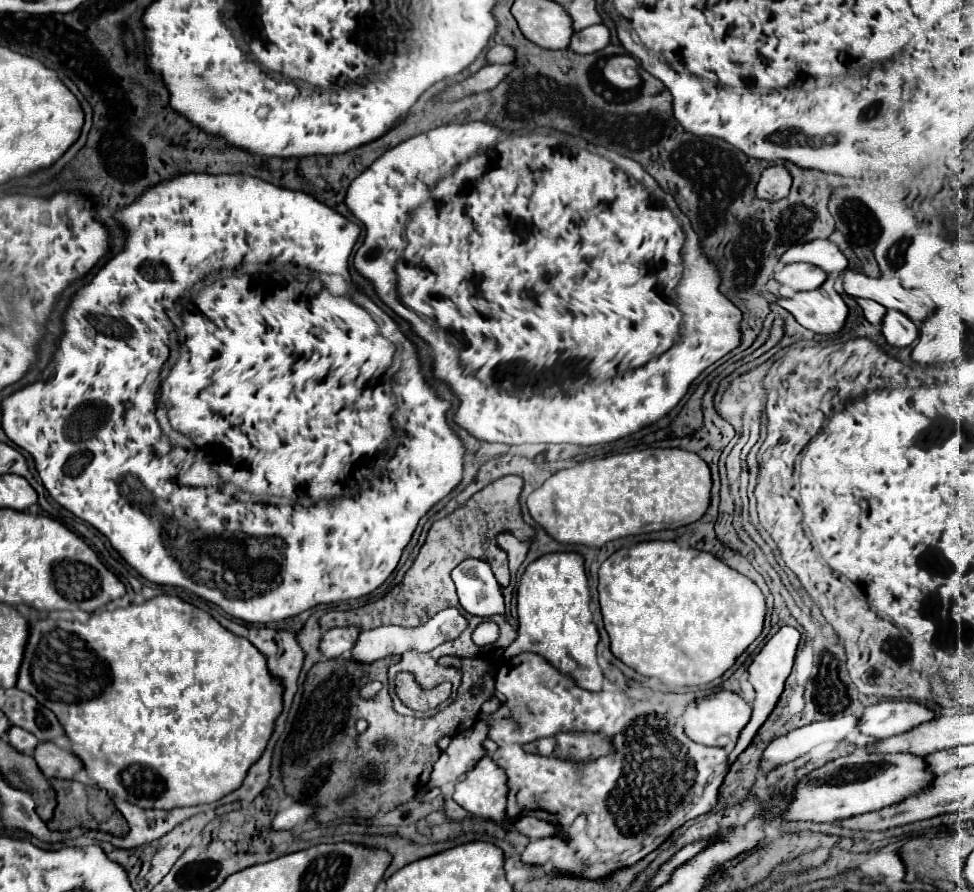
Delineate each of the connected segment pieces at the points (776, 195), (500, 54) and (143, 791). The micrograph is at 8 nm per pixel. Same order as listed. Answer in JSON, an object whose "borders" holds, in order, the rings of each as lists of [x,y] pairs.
{"borders":[[[[774,164],[762,172],[762,178],[756,186],[756,194],[758,198],[764,198],[764,200],[780,200],[788,196],[790,186],[792,186],[790,172],[782,164]]],[[[500,44],[500,46],[494,46],[488,50],[486,54],[488,62],[490,64],[510,64],[516,60],[516,50],[512,46],[506,46],[506,44]]],[[[156,596],[152,600],[146,600],[140,606],[130,604],[126,608],[116,608],[112,612],[106,610],[98,616],[90,616],[86,624],[78,620],[70,620],[70,622],[63,620],[61,610],[44,612],[44,619],[32,624],[30,640],[26,644],[26,656],[24,656],[16,686],[22,688],[24,692],[30,692],[42,706],[50,708],[58,716],[66,736],[72,740],[72,752],[78,758],[82,758],[84,770],[92,780],[96,780],[100,788],[112,790],[118,798],[146,810],[152,810],[152,808],[174,810],[184,806],[210,804],[238,790],[250,766],[260,760],[260,756],[264,754],[274,734],[274,724],[278,720],[278,714],[282,712],[282,696],[284,696],[284,686],[276,676],[270,676],[266,656],[262,656],[262,652],[250,646],[248,640],[238,638],[226,628],[222,628],[210,614],[194,608],[192,604],[176,596]]]]}

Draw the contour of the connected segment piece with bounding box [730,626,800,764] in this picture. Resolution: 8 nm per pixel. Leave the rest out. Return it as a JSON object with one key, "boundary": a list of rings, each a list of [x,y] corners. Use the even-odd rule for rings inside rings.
{"boundary":[[[782,626],[782,628],[764,644],[764,648],[760,650],[760,654],[752,660],[752,664],[750,664],[750,668],[748,668],[748,674],[750,674],[748,680],[750,680],[750,684],[752,684],[754,690],[756,690],[756,700],[754,700],[754,708],[752,708],[752,718],[750,718],[750,722],[742,728],[742,732],[740,732],[740,736],[738,736],[736,748],[730,752],[730,764],[736,760],[736,756],[738,756],[740,752],[744,752],[744,750],[748,748],[748,744],[752,742],[756,730],[764,724],[764,720],[768,718],[768,714],[770,714],[772,708],[776,706],[776,702],[778,702],[778,698],[780,698],[780,694],[782,694],[782,690],[784,690],[784,682],[786,682],[786,678],[790,676],[790,670],[792,670],[792,664],[794,664],[794,656],[796,656],[798,644],[800,644],[800,632],[798,632],[796,628],[792,628],[792,626]]]}

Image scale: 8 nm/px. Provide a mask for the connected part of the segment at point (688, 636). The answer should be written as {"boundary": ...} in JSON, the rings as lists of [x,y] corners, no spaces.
{"boundary":[[[650,540],[650,542],[640,542],[632,548],[620,548],[616,550],[598,570],[600,576],[600,584],[598,584],[598,600],[600,600],[600,612],[602,612],[602,622],[604,628],[610,636],[610,646],[612,646],[612,654],[616,658],[620,658],[626,666],[630,666],[632,670],[636,670],[642,676],[656,676],[660,678],[664,684],[668,686],[700,686],[700,684],[708,684],[716,678],[720,678],[734,662],[736,658],[760,636],[762,632],[762,624],[764,624],[764,614],[766,614],[766,602],[764,602],[764,594],[760,592],[760,588],[746,576],[742,576],[740,572],[726,568],[726,564],[722,560],[718,560],[714,554],[706,554],[702,550],[690,548],[690,546],[678,546],[676,542],[664,542],[664,540]]]}

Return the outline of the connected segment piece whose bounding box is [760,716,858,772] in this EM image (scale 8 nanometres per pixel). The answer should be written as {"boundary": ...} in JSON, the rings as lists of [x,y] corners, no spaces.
{"boundary":[[[858,716],[846,718],[846,720],[826,720],[826,722],[814,722],[810,726],[798,728],[782,738],[776,738],[770,742],[770,746],[766,748],[762,762],[760,762],[760,770],[772,770],[780,764],[786,764],[806,752],[810,752],[812,748],[826,744],[826,742],[840,742],[842,738],[850,736],[856,730],[858,724]]]}

